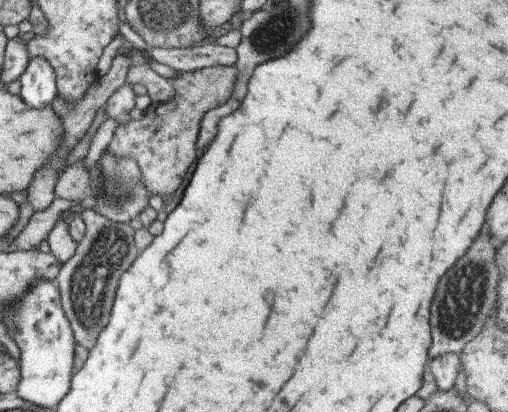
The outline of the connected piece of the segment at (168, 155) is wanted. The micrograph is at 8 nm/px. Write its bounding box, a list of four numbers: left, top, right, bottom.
[102,66,237,197]

